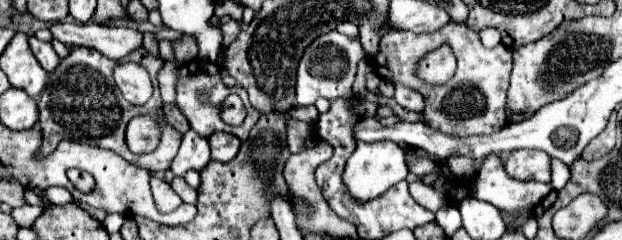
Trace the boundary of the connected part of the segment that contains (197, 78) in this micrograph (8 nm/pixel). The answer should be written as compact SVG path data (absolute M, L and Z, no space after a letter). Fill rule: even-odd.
M194 59L194 61L190 61L190 63L186 63L186 65L180 67L176 105L178 105L178 109L186 115L190 127L192 127L198 135L202 135L202 137L210 137L210 135L216 133L216 131L226 131L226 133L236 135L240 141L244 141L244 139L248 139L250 129L252 129L252 127L258 123L258 119L260 119L260 113L254 111L252 105L248 103L248 93L246 93L242 87L238 87L238 85L232 87L232 89L230 89L230 87L224 87L224 83L220 81L220 67L218 67L216 63L210 63L210 61L204 61L204 59ZM230 93L238 93L238 95L242 97L244 105L246 105L246 111L248 111L248 117L246 117L246 121L244 121L240 127L230 127L230 125L226 125L226 123L220 119L220 109L218 109L218 107L220 107L222 99L228 97Z

